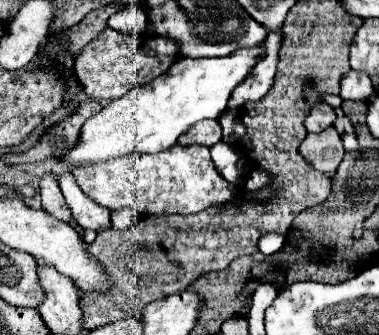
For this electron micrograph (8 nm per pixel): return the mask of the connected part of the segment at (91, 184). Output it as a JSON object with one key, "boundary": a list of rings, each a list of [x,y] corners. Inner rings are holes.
{"boundary":[[[174,144],[168,152],[158,152],[156,156],[140,156],[134,152],[124,158],[110,160],[94,168],[72,170],[80,190],[96,200],[96,204],[108,210],[132,208],[138,216],[168,216],[168,214],[194,214],[210,206],[224,204],[235,196],[234,185],[227,182],[216,166],[212,164],[210,148],[192,144]]]}

